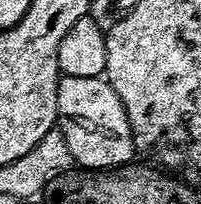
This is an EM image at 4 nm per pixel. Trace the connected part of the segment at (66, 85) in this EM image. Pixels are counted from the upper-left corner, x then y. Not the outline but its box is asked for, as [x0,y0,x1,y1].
[57,76,134,168]

